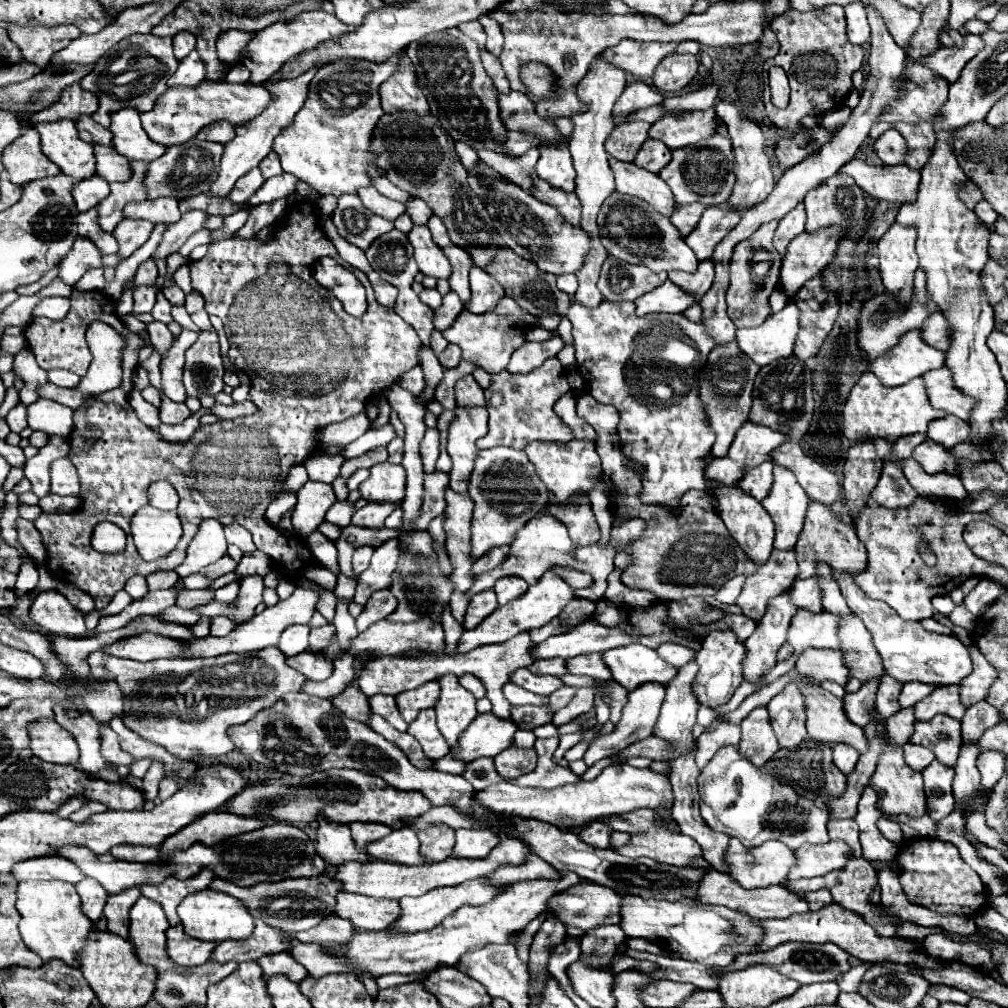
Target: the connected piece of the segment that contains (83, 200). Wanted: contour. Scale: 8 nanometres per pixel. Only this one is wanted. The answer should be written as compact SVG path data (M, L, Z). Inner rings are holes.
M95 175L91 179L83 179L83 183L75 183L71 193L73 193L77 209L87 211L87 209L99 205L109 195L109 183Z

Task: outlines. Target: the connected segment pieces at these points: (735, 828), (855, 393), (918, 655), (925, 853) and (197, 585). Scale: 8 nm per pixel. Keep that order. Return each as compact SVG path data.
M721 747L699 775L701 817L709 827L729 837L737 837L747 847L757 847L769 839L779 839L791 849L805 843L827 843L829 813L797 795L789 785L781 785L739 755L735 747Z
M865 371L859 379L859 383L851 389L851 395L843 409L843 431L845 437L853 443L857 439L865 437L883 437L887 441L895 441L905 435L913 433L925 433L927 425L933 419L939 419L947 413L931 407L931 401L927 399L927 387L923 379L913 379L907 385L899 387L883 387L879 383L877 375L871 375L871 371Z
M843 575L839 581L841 593L851 607L851 611L863 621L867 631L873 637L873 645L877 653L883 659L885 671L895 677L901 683L907 681L921 681L921 683L959 683L959 681L947 681L947 679L965 679L971 673L971 655L969 649L955 637L955 635L939 635L939 633L929 633L921 627L921 623L915 621L905 621L901 619L887 603L869 599L849 575Z
M939 839L903 841L897 863L903 871L899 875L903 891L915 905L923 905L937 913L957 915L975 915L981 907L987 905L983 881L971 867L967 867L967 863L959 857L957 847L951 843Z
M223 555L221 561L205 567L205 569L199 571L199 573L193 573L193 575L185 577L185 579L183 579L183 585L185 585L185 589L203 589L203 587L209 587L217 577L233 571L235 567L237 567L237 563L235 563L229 555Z

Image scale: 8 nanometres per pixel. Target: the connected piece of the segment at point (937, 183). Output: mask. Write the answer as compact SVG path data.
M933 119L933 131L937 143L933 147L931 159L921 167L921 181L917 199L911 203L903 203L897 215L901 225L917 227L917 255L919 265L927 273L927 293L941 307L943 315L951 323L951 347L947 351L945 363L953 371L955 385L977 399L977 407L971 413L969 425L971 435L961 445L953 447L953 453L941 453L941 445L926 439L915 451L913 459L927 473L955 473L955 459L965 457L971 461L987 461L991 453L987 451L987 443L993 439L993 421L1005 415L1007 405L1007 383L1001 377L999 363L991 349L987 347L987 337L993 331L993 307L989 305L979 273L985 265L987 257L987 241L989 229L977 219L977 215L965 207L959 199L963 191L963 183L967 183L967 175L959 169L959 161L951 151L951 143L955 143L957 131L947 131L941 123L943 119Z

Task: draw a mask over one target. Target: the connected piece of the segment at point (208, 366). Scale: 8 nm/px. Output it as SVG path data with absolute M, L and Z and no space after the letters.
M201 331L199 339L185 351L183 383L187 395L197 399L223 391L223 363L215 331Z

